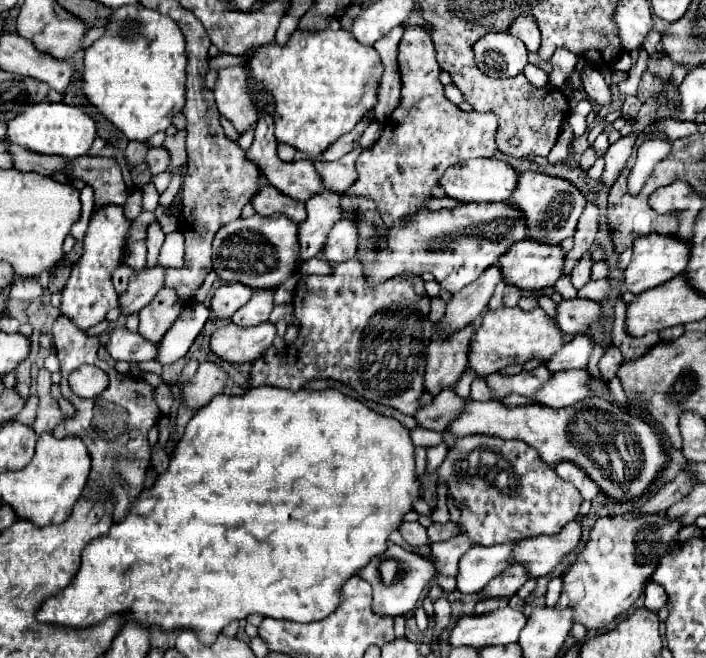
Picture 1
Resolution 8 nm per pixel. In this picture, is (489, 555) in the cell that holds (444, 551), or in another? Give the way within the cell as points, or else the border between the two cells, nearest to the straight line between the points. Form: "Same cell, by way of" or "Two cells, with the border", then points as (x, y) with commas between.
Two cells, with the border (456, 577), (458, 577), (460, 558), (462, 558), (462, 556), (466, 554), (466, 552), (468, 552), (468, 550), (470, 550), (472, 546), (475, 545)

